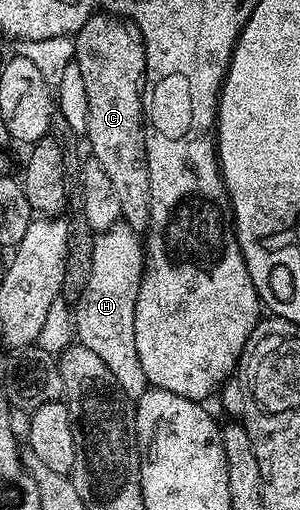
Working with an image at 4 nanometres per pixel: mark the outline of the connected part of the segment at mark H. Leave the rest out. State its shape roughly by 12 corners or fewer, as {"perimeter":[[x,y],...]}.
{"perimeter":[[122,222],[90,245],[78,343],[131,400],[147,379],[134,310],[145,263]]}

